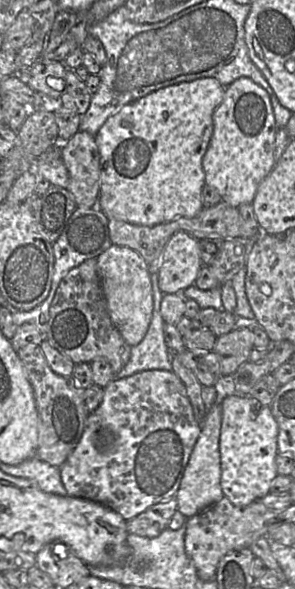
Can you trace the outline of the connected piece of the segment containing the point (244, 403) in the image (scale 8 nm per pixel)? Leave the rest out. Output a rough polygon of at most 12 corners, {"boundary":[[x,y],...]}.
{"boundary":[[250,396],[222,402],[220,485],[235,506],[270,493],[278,423]]}

